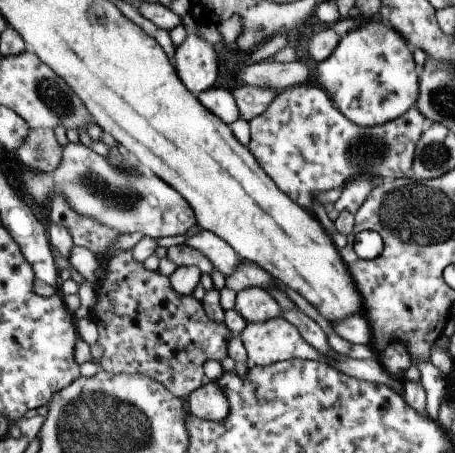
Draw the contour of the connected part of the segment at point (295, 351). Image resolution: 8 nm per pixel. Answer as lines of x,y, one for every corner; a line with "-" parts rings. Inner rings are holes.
278,316
270,318
266,322
246,322
246,326
240,330
238,338
244,346
248,367
266,367
278,361
291,359
322,360
320,352
316,352
310,344
307,344
295,327

